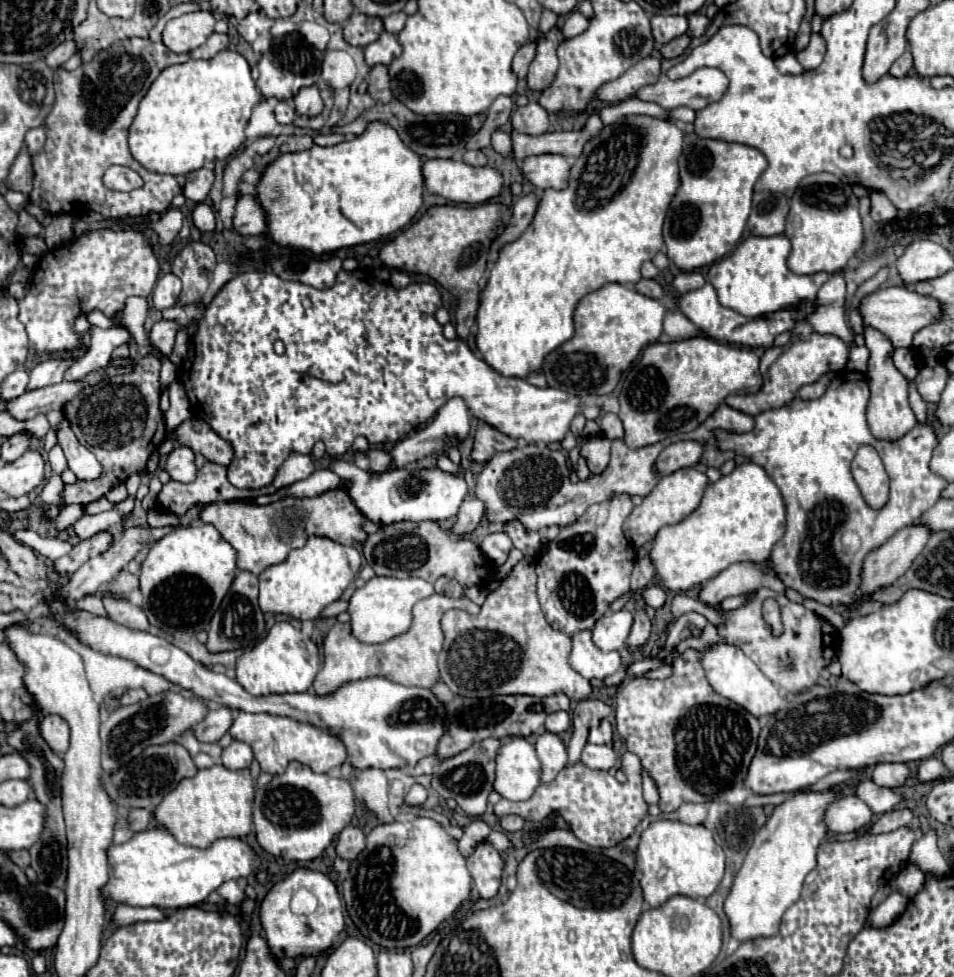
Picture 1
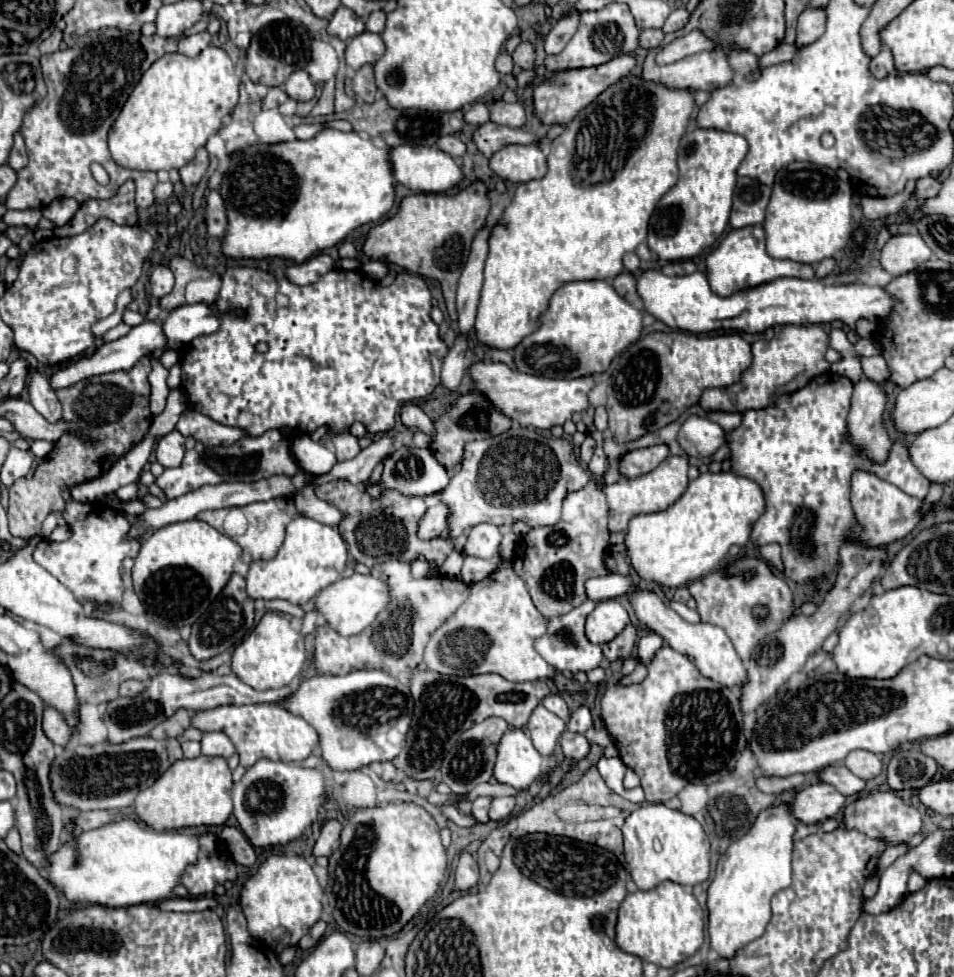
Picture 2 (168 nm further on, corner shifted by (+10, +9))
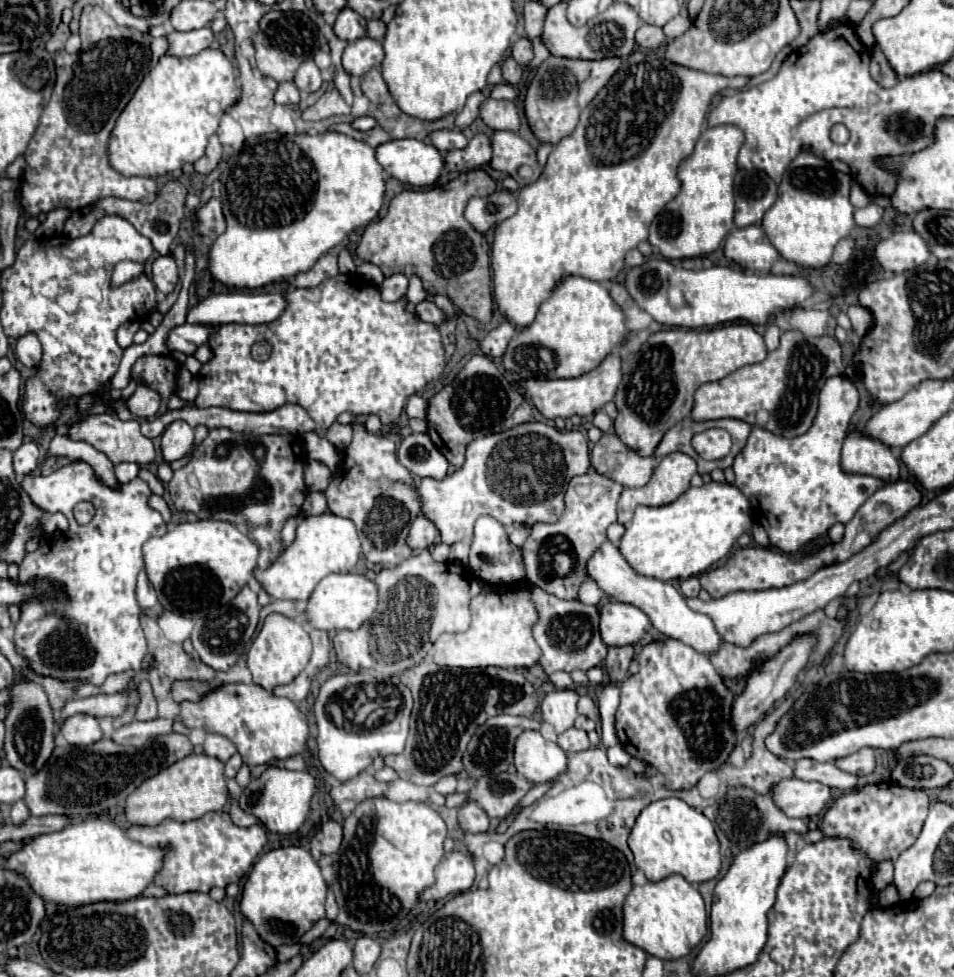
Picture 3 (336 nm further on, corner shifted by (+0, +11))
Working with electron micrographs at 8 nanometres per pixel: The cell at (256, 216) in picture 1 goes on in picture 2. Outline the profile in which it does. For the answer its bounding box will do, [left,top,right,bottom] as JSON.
[206,191,226,237]

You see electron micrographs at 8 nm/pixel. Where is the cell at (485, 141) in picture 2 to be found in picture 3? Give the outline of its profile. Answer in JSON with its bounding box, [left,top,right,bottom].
[446,133,492,171]

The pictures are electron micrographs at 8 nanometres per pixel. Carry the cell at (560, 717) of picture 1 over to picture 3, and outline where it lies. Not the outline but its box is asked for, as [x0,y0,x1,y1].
[578,695,596,717]

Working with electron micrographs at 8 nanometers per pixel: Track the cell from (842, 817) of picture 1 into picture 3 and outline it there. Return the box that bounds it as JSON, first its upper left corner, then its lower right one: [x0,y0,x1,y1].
[774,779,832,817]

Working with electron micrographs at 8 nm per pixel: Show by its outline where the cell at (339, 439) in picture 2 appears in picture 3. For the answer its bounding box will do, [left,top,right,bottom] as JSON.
[326,423,354,451]

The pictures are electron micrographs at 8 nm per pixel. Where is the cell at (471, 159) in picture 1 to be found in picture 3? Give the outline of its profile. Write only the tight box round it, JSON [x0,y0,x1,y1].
[432,129,468,153]

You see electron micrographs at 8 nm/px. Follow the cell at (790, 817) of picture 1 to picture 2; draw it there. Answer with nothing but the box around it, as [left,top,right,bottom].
[708,805,796,957]

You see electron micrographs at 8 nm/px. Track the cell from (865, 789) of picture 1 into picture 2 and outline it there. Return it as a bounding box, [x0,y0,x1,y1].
[818,763,866,797]

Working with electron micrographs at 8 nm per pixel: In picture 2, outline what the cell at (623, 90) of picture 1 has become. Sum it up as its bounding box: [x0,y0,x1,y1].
[534,55,636,125]

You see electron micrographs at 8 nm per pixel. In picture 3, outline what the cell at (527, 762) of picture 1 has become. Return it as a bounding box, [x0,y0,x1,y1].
[514,731,566,783]

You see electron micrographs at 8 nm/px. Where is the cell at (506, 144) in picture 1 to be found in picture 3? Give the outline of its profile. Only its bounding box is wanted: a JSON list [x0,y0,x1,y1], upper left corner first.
[456,93,486,129]

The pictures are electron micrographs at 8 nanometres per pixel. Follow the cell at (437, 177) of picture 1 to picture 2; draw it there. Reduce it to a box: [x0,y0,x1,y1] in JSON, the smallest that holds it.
[390,145,462,193]

